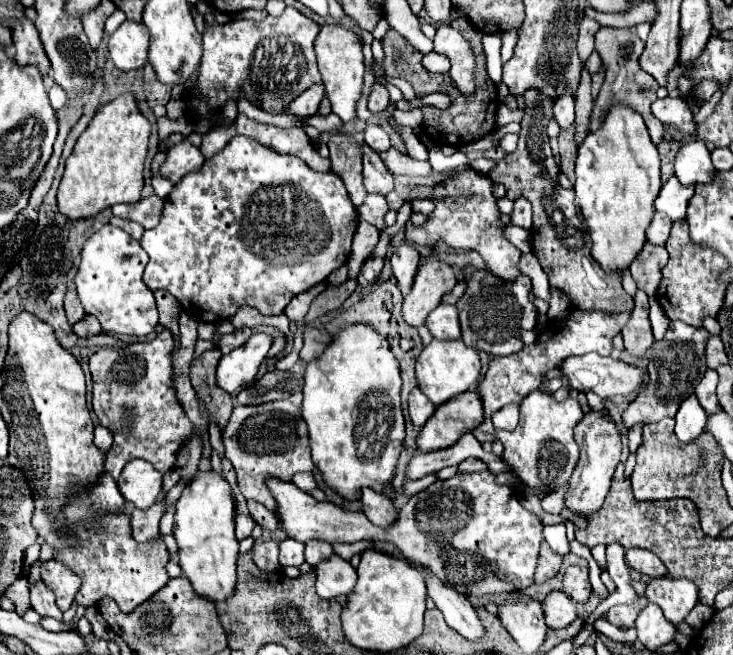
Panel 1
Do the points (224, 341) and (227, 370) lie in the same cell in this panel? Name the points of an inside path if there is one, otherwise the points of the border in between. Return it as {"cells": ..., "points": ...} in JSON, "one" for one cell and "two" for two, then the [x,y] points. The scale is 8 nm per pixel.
{"cells":"two","points":[[222,355],[243,346],[252,334]]}

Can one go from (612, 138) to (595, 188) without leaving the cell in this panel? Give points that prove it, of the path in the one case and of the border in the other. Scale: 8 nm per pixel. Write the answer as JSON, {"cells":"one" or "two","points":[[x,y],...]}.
{"cells":"one","points":[[620,164]]}

